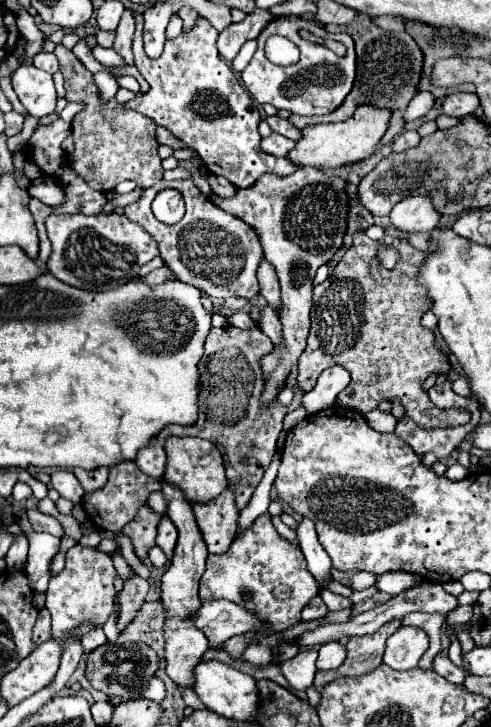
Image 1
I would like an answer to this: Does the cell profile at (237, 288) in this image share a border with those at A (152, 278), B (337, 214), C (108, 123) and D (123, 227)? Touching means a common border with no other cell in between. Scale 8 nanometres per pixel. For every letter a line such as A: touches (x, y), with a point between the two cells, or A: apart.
A: touches (170, 270)
B: touches (245, 222)
C: touches (152, 186)
D: touches (145, 232)

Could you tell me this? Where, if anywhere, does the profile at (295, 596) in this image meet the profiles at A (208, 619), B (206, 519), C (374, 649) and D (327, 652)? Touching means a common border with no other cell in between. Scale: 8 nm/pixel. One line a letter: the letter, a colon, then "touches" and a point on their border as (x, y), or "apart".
A: touches (243, 608)
B: touches (227, 549)
C: apart
D: apart

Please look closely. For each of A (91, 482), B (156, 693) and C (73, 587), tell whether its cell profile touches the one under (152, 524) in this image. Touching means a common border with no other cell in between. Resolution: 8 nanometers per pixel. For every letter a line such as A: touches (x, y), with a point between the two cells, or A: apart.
A: apart
B: apart
C: apart

